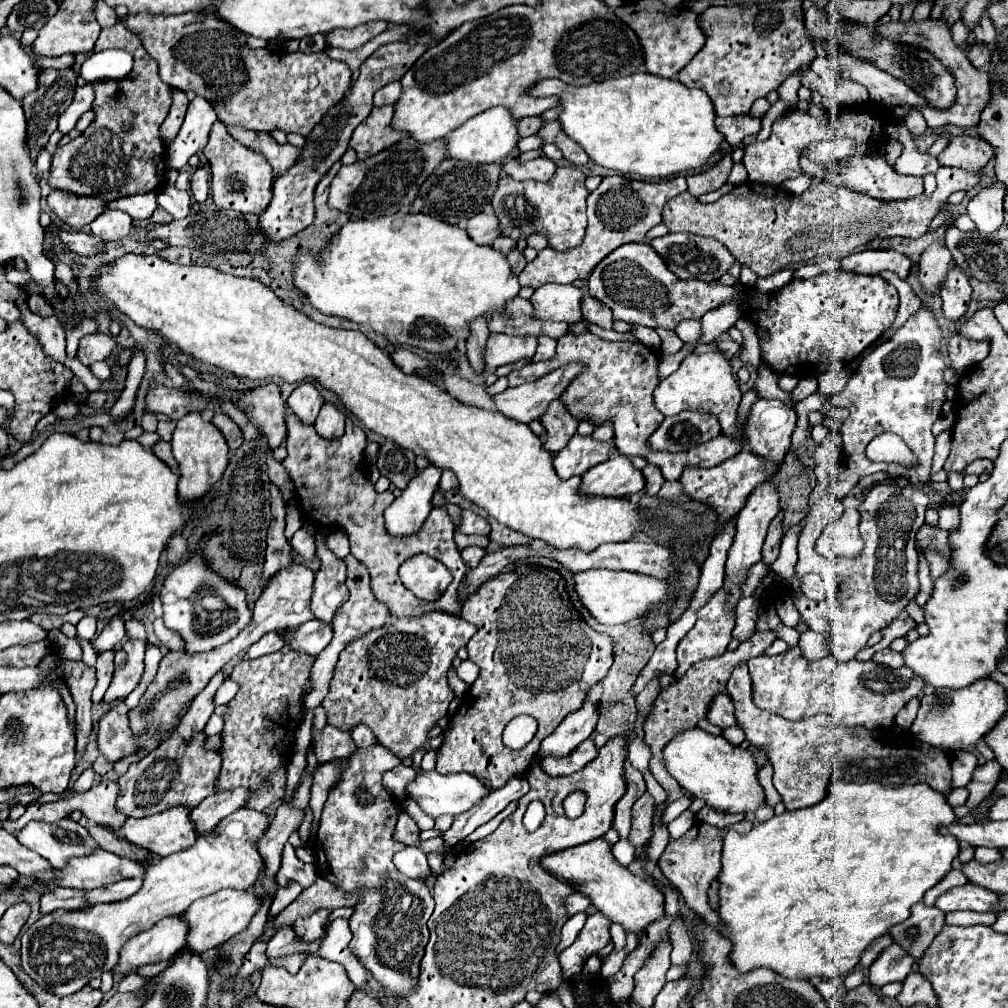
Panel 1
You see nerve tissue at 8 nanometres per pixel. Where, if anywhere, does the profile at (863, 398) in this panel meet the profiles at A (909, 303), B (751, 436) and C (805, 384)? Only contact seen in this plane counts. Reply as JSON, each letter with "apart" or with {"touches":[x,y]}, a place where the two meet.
{"A":{"touches":[904,323]},"B":"apart","C":"apart"}

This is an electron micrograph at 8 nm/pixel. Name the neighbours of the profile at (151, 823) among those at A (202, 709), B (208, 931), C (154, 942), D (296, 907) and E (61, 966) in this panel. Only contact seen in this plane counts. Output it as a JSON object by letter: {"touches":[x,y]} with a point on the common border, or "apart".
{"A":"apart","B":"apart","C":"apart","D":"apart","E":{"touches":[180,851]}}

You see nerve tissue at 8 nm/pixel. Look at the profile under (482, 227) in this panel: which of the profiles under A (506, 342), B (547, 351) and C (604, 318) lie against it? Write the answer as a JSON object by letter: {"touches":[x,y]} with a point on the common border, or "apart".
{"A":"apart","B":"apart","C":"apart"}

